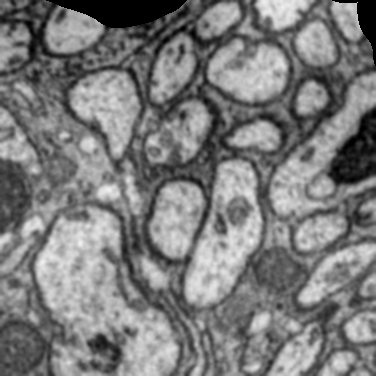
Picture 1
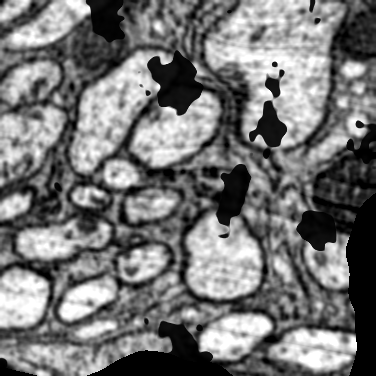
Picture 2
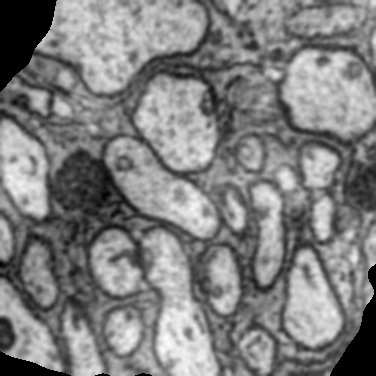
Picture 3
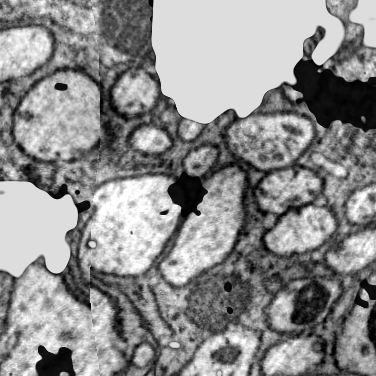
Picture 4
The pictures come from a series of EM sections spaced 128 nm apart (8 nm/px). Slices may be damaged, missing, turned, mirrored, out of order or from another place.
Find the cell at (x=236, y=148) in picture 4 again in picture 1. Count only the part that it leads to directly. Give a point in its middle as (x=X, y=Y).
(x=314, y=96)

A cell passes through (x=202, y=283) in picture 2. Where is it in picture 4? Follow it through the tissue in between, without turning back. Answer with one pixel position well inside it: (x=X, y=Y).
(x=58, y=121)

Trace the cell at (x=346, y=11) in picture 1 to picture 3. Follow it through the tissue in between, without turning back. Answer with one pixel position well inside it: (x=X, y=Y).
(x=257, y=349)

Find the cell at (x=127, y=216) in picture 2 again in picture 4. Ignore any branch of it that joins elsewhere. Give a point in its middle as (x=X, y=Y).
(x=150, y=140)

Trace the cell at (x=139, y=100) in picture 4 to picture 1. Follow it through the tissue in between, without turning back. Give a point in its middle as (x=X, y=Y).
(x=175, y=66)

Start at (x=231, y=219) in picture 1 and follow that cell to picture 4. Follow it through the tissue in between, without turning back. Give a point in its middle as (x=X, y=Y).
(x=208, y=232)

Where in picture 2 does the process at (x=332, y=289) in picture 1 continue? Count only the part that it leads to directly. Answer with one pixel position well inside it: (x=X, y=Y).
(x=62, y=12)

